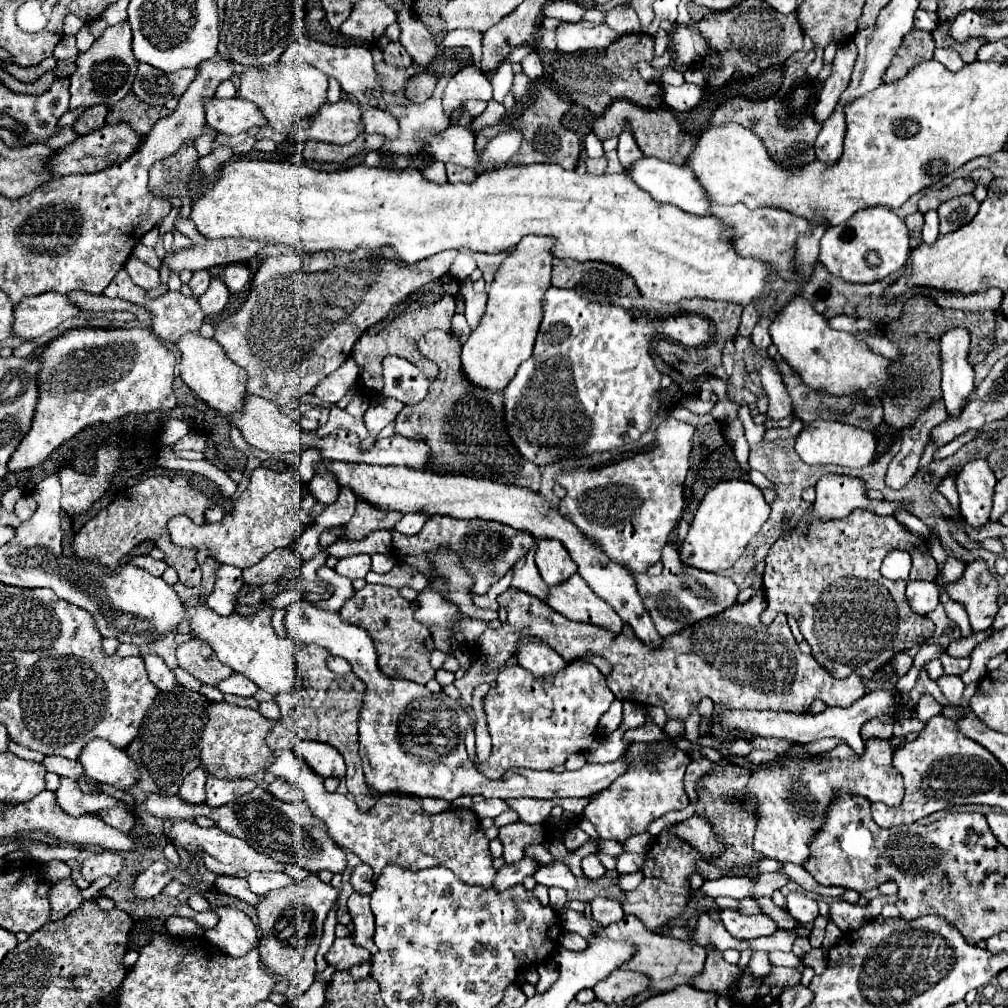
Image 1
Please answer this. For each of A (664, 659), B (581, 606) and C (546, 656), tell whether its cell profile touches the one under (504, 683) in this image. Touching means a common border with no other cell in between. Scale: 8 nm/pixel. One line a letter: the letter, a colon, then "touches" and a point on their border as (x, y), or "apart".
A: touches (609, 687)
B: apart
C: touches (540, 678)

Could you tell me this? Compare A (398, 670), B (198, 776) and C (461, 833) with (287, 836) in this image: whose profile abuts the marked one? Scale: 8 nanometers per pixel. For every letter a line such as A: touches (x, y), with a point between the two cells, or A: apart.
A: apart
B: touches (187, 802)
C: touches (326, 827)

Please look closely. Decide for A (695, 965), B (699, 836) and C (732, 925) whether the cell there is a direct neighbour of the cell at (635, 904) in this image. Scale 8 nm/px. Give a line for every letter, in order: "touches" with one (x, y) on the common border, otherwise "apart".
A: touches (643, 923)
B: touches (688, 842)
C: apart

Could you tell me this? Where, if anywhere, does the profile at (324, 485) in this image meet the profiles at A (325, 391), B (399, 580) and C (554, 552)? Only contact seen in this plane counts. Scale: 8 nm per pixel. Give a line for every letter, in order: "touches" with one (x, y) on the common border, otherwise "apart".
A: apart
B: apart
C: apart

